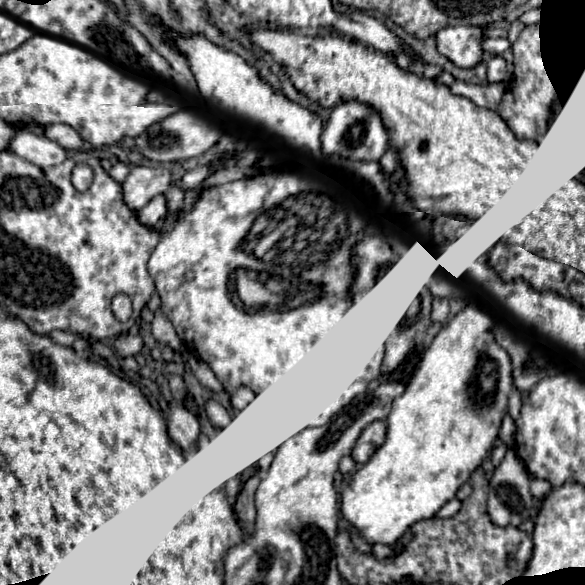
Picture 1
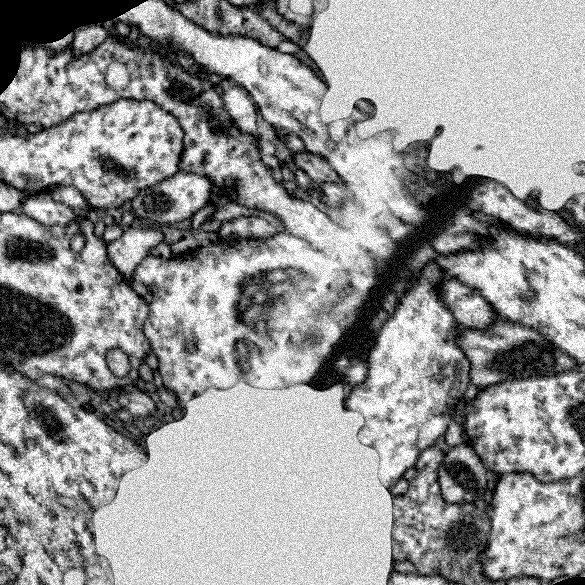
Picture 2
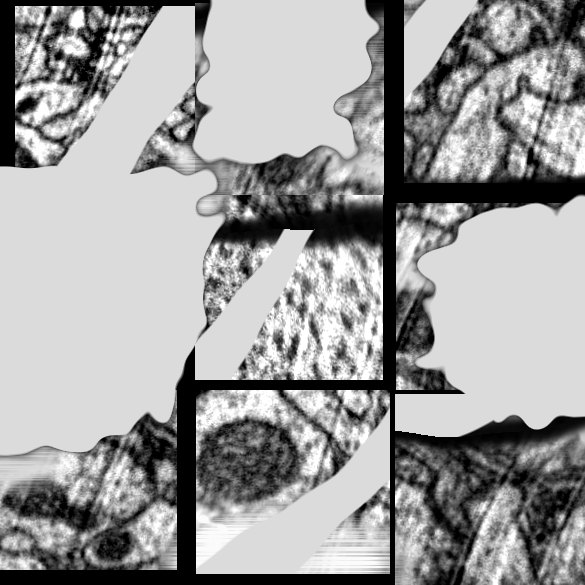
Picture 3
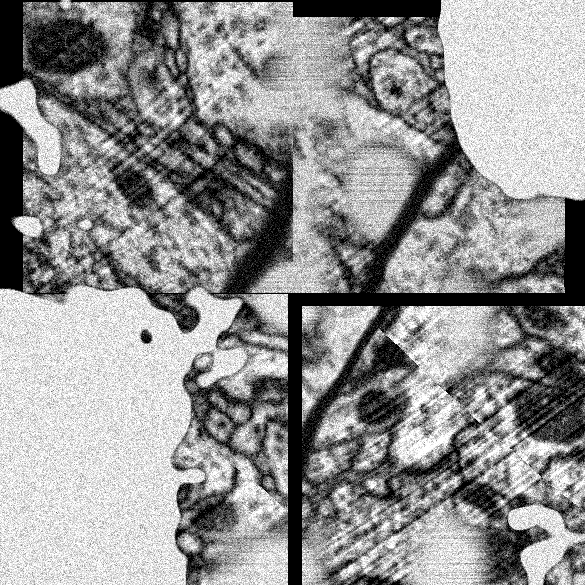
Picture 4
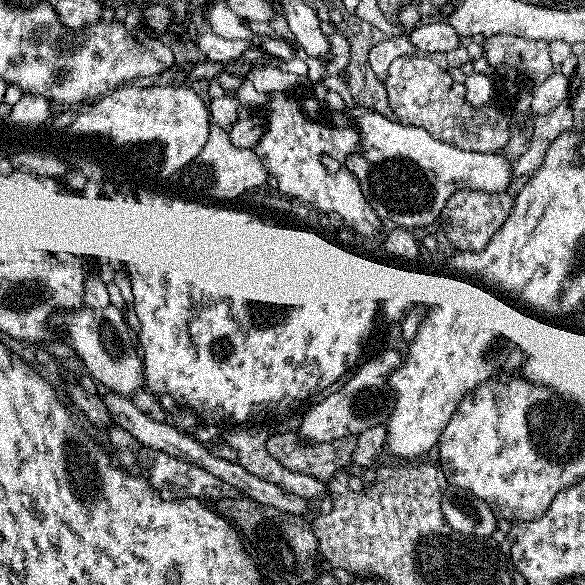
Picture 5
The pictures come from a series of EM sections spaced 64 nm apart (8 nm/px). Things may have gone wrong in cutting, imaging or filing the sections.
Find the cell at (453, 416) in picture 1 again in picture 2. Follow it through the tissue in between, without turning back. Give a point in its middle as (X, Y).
(417, 373)

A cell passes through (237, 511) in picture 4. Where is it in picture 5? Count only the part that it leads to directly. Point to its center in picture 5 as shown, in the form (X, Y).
(221, 172)

